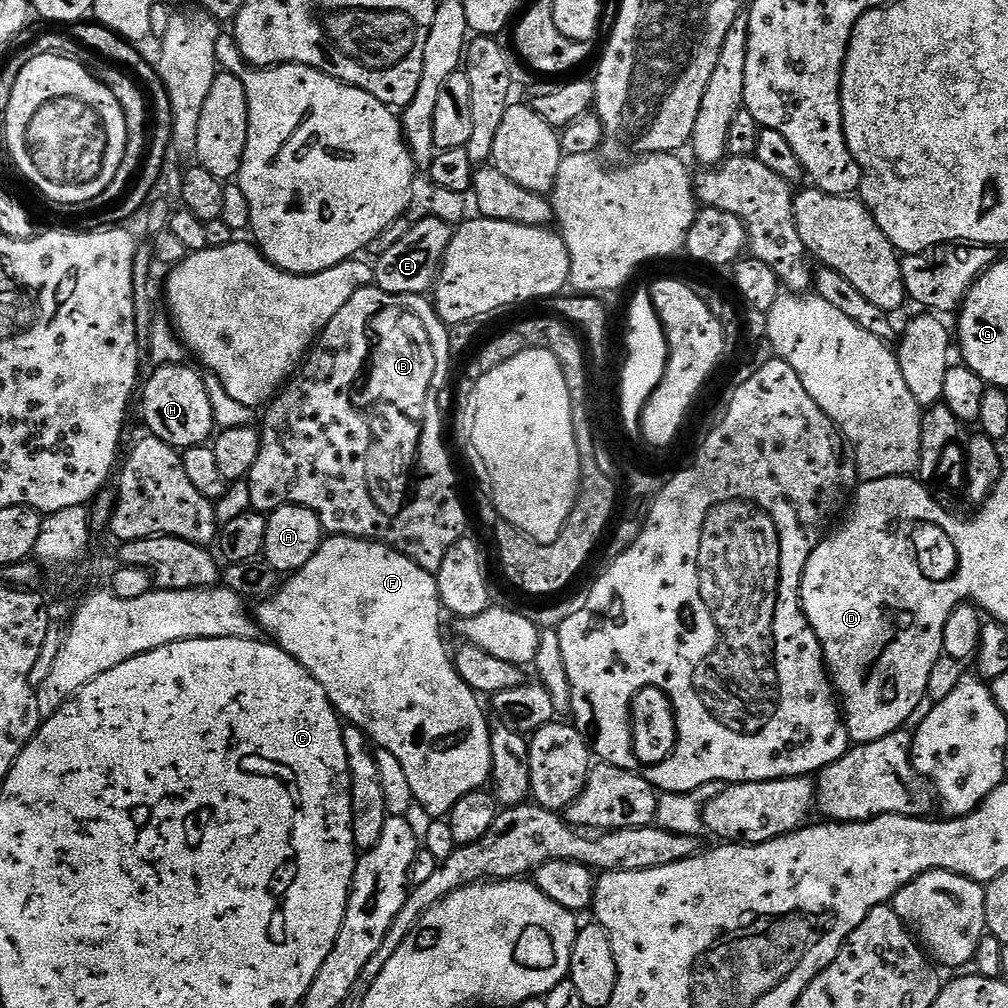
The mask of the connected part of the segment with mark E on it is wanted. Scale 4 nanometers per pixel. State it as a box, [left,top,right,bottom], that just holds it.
[375,216,453,296]

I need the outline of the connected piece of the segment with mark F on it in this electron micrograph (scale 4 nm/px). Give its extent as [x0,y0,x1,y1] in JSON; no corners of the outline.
[254,535,492,818]

